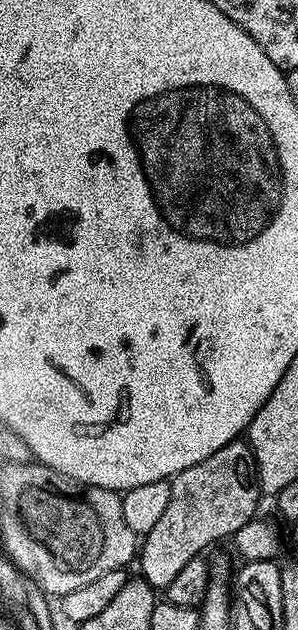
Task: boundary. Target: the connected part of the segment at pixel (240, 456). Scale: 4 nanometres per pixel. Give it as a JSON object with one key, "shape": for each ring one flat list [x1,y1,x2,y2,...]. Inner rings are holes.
{"shape":[[236,441,217,449,213,457,205,457,205,461,197,461,189,469,185,469,180,475,170,480,171,492,169,493,169,505,165,508,165,514,157,520,157,525,149,529,145,536,147,543,138,548,137,564,138,574,148,585,156,589,165,589,189,565,189,561,200,558,206,547,219,543,222,539,230,540,237,531,251,519,256,518,259,507,259,495,261,488,255,474,255,454,251,451,251,444,246,441]]}

